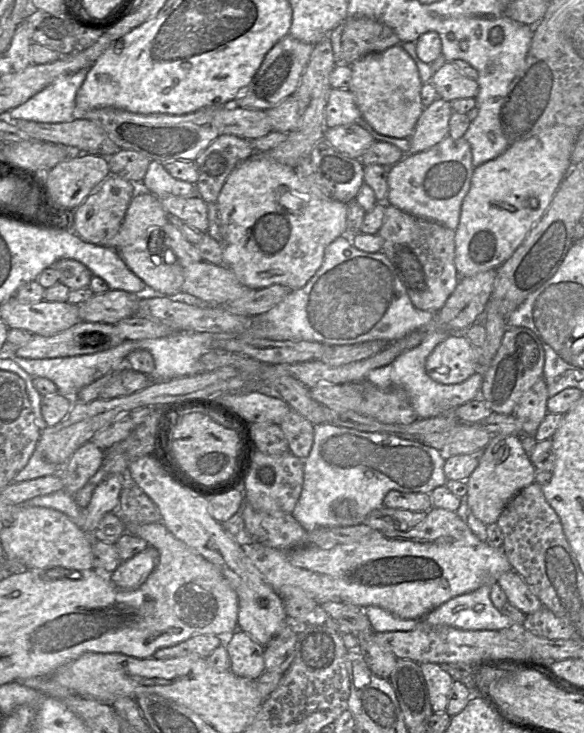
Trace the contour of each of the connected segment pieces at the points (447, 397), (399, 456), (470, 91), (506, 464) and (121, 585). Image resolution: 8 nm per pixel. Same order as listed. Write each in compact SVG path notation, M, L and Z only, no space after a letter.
M447 330L430 334L417 347L402 353L390 364L369 371L366 375L366 380L379 388L403 389L407 393L418 418L453 414L456 407L479 396L483 375L477 372L464 382L458 384L438 383L428 376L425 370L427 357L450 334L452 333Z
M330 423L314 425L314 441L311 451L304 459L304 478L300 497L292 516L310 532L319 527L328 527L328 519L338 518L340 505L348 506L348 522L363 524L366 516L375 509L383 507L383 500L389 491L411 493L431 493L447 482L444 474L445 459L441 453L417 440L380 432L364 432L357 429L337 426Z
M445 62L430 81L438 97L452 102L461 98L476 98L479 85L476 80L463 75L451 62Z
M492 435L480 463L467 479L466 503L478 520L486 525L496 523L512 498L535 481L535 475L536 469L522 446L521 436Z
M153 547L124 561L110 575L113 584L120 590L133 591L139 588L154 570L158 561L158 551Z

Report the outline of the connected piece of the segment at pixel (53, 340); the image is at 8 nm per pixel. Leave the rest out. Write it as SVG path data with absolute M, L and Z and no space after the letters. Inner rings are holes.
M80 321L52 336L33 335L14 355L25 359L48 359L88 355L111 349L123 341L112 324Z

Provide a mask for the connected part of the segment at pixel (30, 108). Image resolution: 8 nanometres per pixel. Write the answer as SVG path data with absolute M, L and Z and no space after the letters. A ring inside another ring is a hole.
M89 69L57 78L24 104L5 116L10 121L26 120L37 123L66 123L76 119L76 95Z

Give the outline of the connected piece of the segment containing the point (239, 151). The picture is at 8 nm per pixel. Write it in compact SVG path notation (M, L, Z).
M219 135L195 160L198 180L196 194L206 203L216 203L221 189L231 172L255 153L251 141L234 135Z

